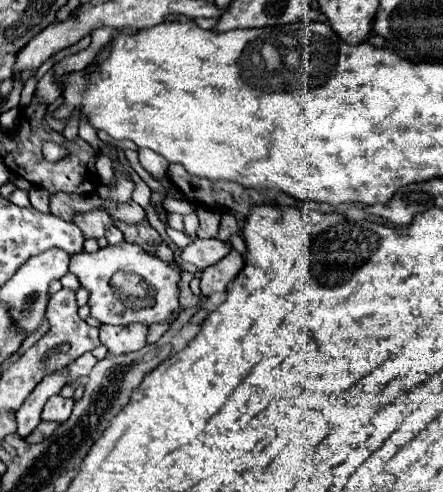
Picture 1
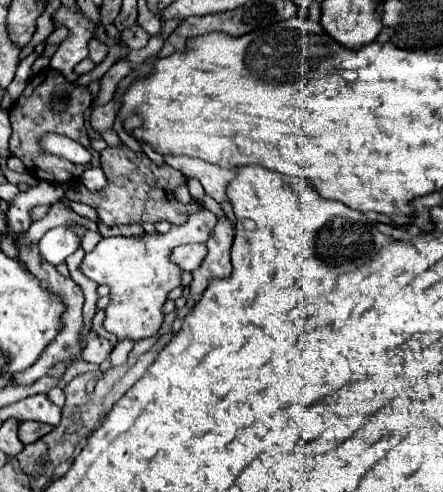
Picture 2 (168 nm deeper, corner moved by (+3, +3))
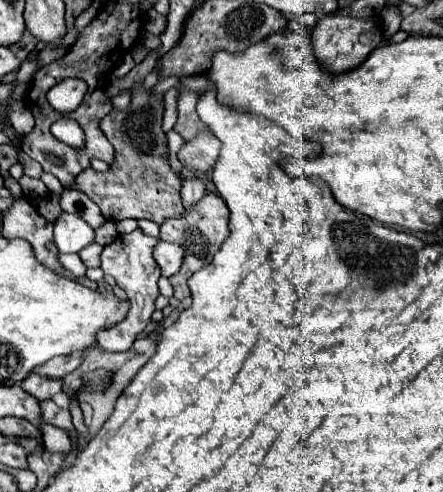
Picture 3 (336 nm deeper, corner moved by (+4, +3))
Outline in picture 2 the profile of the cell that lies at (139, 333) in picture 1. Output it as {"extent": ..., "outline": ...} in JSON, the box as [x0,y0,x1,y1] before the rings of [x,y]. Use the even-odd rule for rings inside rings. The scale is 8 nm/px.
{"extent":[81,337,113,365],"outline":[[[89,337],[83,343],[81,349],[81,359],[87,363],[95,363],[95,365],[103,365],[109,357],[109,351],[113,349],[113,343],[105,337]]]}

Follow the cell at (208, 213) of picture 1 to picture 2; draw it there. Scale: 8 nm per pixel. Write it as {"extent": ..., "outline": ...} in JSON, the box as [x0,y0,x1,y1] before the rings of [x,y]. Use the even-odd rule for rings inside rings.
{"extent":[63,143,195,225],"outline":[[[125,143],[121,147],[107,147],[101,151],[101,169],[107,177],[107,185],[101,191],[89,191],[81,181],[73,181],[69,185],[63,185],[65,189],[65,197],[69,201],[79,201],[85,203],[89,207],[93,207],[99,215],[99,219],[105,225],[123,225],[123,223],[157,223],[157,221],[168,221],[173,225],[183,225],[185,219],[189,217],[189,213],[193,213],[195,205],[181,205],[179,201],[175,201],[174,197],[168,197],[169,192],[175,191],[175,187],[182,185],[185,182],[183,173],[179,173],[173,167],[167,165],[155,165],[147,155],[143,153],[135,153],[131,151]]]}

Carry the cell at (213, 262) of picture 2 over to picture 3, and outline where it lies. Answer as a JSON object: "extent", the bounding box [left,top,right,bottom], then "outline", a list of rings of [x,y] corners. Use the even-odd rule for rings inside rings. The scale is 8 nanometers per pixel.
{"extent":[160,193,230,301],"outline":[[[206,193],[202,201],[198,201],[198,205],[194,205],[192,211],[186,211],[182,217],[178,219],[168,219],[160,225],[160,239],[162,241],[172,241],[172,243],[178,243],[184,247],[186,255],[184,255],[184,265],[180,267],[180,271],[176,275],[170,277],[172,281],[172,287],[174,287],[174,297],[178,301],[182,301],[184,297],[190,295],[190,289],[186,285],[188,277],[194,275],[198,269],[206,267],[212,263],[212,257],[216,255],[216,251],[222,247],[222,243],[228,239],[230,235],[230,229],[228,229],[228,207],[226,203],[222,201],[220,195],[214,195],[214,193]]]}

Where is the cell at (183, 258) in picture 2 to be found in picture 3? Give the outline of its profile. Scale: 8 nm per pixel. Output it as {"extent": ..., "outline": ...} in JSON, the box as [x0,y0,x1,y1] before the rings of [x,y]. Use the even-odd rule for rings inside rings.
{"extent":[154,241,184,277],"outline":[[[160,241],[154,249],[154,259],[160,265],[160,271],[164,277],[172,277],[174,273],[178,273],[178,269],[182,267],[184,261],[184,249],[180,249],[178,243],[166,243]]]}

